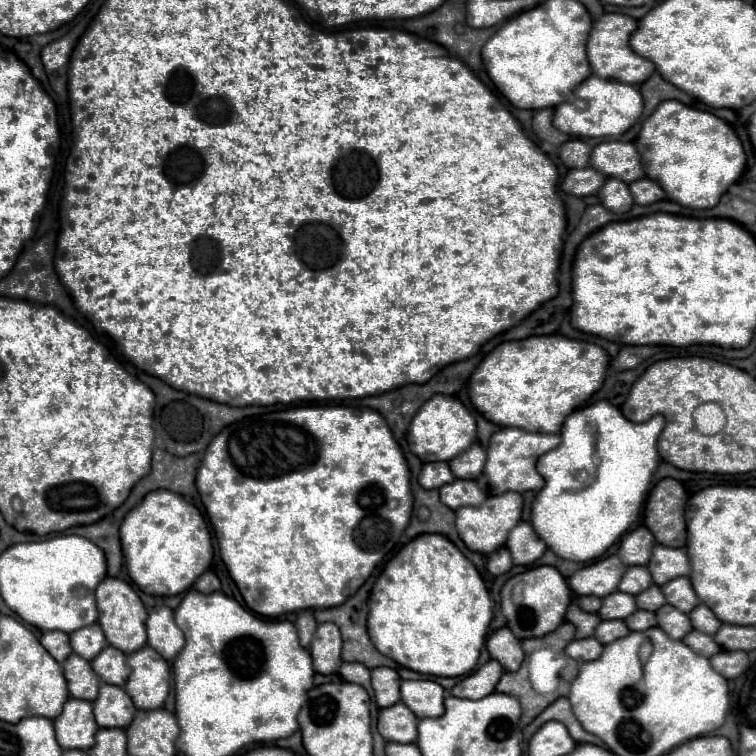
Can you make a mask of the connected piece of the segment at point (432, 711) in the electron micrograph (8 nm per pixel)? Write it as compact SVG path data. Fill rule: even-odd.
M403 680L401 700L417 718L437 718L445 712L445 690L433 680Z

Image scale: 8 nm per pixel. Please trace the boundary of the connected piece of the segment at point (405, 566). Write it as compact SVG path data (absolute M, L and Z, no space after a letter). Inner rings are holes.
M445 536L413 538L391 558L369 596L367 630L375 648L427 676L465 676L479 660L493 618L491 598L477 568Z

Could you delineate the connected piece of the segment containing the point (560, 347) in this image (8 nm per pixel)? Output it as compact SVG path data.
M561 334L531 336L525 340L503 342L491 354L487 354L485 360L471 374L469 398L474 409L497 426L515 426L527 432L559 434L565 418L573 410L583 406L601 388L610 363L611 357L601 346L571 340Z

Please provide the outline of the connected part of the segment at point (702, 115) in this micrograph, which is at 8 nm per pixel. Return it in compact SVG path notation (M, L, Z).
M665 100L657 106L657 110L643 122L635 146L641 152L641 162L647 178L661 184L669 200L675 200L685 208L697 208L697 210L713 208L745 168L745 152L737 134L733 132L733 127L709 112L695 110L677 100Z

